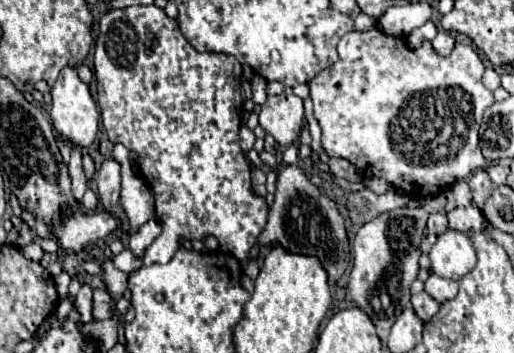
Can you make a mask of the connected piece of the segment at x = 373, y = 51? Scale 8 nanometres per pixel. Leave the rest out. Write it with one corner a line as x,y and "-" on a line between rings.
379,28
347,32
339,42
339,60
309,82
315,118
323,132
321,144
331,158
341,156
361,172
379,178
385,172
385,180
411,198
437,194
485,166
477,130
485,108
495,100
481,82
483,70
485,66
477,52
465,44
455,44
453,52
443,58
429,42
417,50
409,50
403,38
387,36

